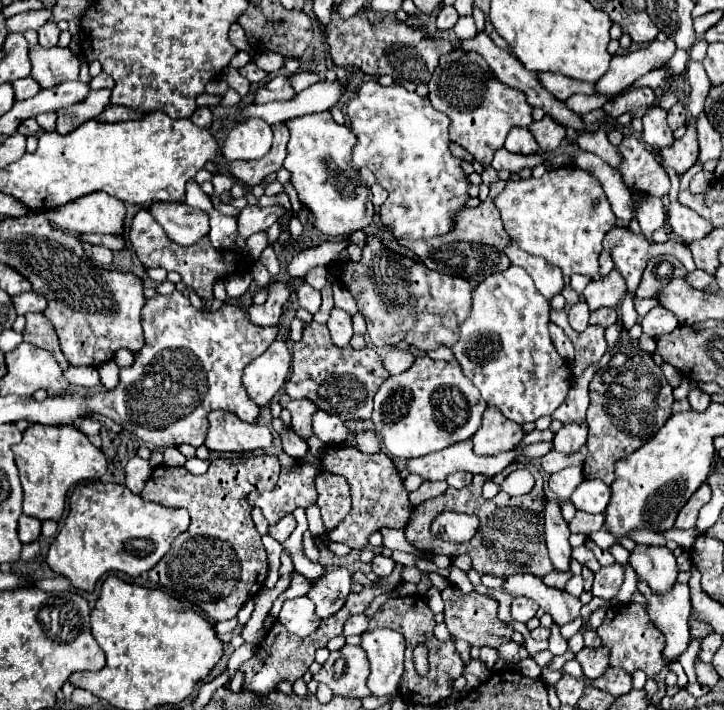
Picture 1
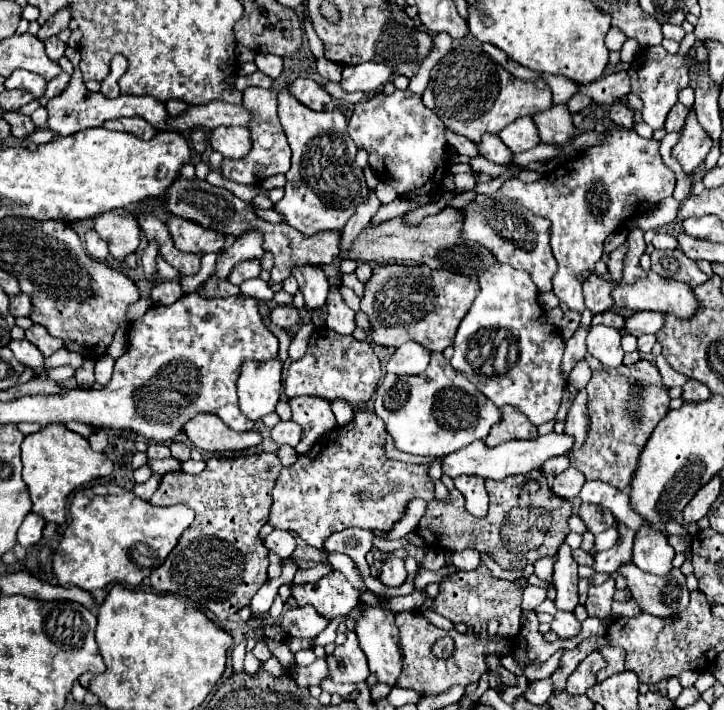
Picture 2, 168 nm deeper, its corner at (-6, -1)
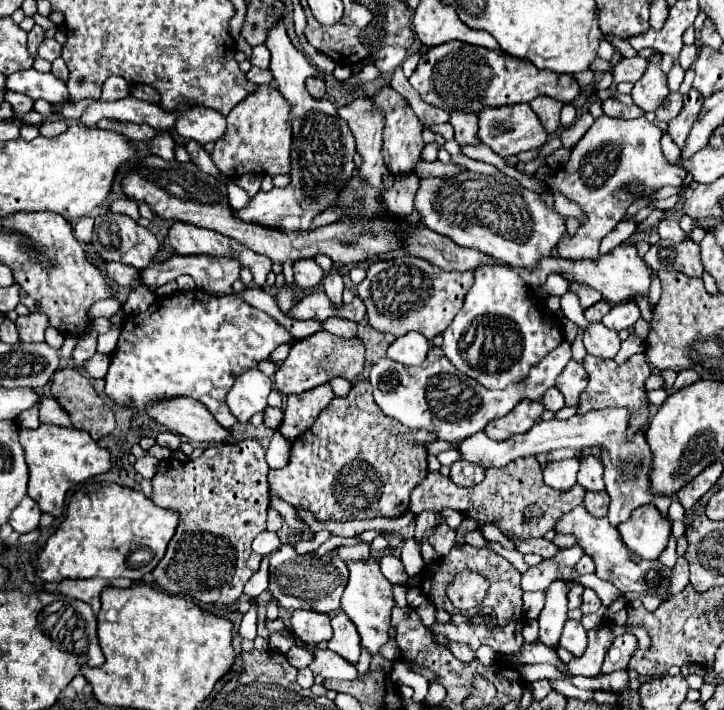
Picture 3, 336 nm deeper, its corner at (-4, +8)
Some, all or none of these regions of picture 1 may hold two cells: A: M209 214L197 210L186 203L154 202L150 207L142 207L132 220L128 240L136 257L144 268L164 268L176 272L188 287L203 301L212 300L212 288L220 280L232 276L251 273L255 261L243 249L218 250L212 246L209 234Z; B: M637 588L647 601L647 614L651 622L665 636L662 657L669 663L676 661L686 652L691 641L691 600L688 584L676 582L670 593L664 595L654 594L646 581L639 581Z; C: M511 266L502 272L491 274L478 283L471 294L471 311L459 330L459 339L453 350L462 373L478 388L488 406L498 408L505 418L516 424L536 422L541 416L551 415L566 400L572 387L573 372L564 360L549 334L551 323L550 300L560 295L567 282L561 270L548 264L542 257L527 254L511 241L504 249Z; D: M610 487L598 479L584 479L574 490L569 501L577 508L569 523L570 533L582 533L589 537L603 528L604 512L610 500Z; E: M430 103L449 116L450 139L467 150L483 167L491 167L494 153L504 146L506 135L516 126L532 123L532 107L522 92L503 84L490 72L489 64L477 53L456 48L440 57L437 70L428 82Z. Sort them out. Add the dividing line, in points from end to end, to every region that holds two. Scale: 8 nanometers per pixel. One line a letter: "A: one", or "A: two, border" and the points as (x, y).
A: two, border (148, 208), (148, 213), (165, 233), (179, 245), (190, 245), (206, 235)
B: one
C: two, border (511, 265), (521, 267), (531, 278), (535, 288), (549, 300)
D: two, border (577, 511), (590, 513), (603, 513)
E: one

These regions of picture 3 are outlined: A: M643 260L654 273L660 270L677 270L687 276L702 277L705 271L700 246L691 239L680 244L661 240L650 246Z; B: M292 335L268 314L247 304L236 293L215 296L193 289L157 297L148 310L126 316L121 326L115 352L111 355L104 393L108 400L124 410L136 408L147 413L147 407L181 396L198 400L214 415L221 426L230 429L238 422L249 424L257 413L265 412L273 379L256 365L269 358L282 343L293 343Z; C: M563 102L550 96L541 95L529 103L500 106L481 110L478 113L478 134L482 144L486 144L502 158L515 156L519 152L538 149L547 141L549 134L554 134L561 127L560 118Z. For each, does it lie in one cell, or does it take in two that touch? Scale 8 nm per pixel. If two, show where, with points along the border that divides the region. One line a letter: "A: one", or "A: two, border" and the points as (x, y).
A: one
B: two, border (255, 367), (246, 369), (233, 382), (225, 395), (227, 406), (239, 421)
C: two, border (529, 103), (538, 121), (549, 133)

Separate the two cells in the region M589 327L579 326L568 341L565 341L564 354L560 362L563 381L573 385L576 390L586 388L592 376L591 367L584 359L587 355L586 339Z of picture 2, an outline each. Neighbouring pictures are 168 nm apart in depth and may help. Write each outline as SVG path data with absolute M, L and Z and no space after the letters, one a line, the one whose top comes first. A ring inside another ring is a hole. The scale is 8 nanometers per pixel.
M579 326L572 337L565 341L564 354L562 355L562 362L560 362L560 374L563 376L565 383L568 382L572 368L587 355L585 342L588 331L589 327Z
M582 359L572 368L567 384L573 385L576 390L586 388L586 385L590 382L591 376L591 367L589 367L585 359Z

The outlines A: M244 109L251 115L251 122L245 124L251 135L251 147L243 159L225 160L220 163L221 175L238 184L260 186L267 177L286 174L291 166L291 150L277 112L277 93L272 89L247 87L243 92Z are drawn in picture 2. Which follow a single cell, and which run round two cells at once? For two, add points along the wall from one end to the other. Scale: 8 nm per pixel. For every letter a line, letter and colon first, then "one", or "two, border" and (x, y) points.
A: one

